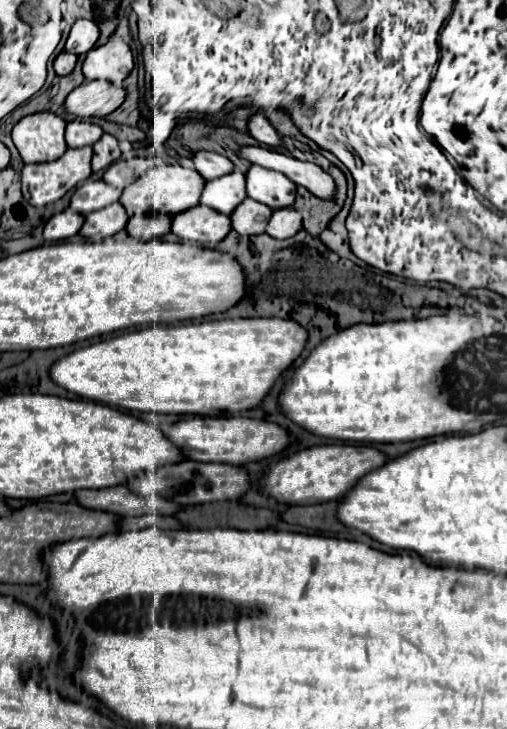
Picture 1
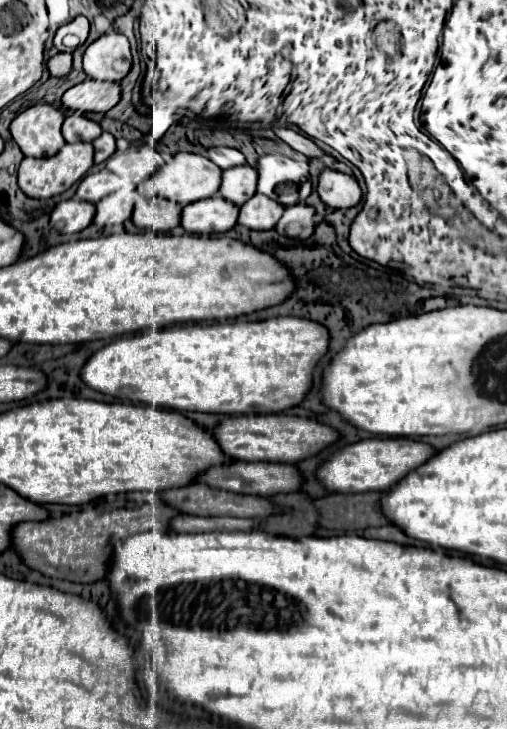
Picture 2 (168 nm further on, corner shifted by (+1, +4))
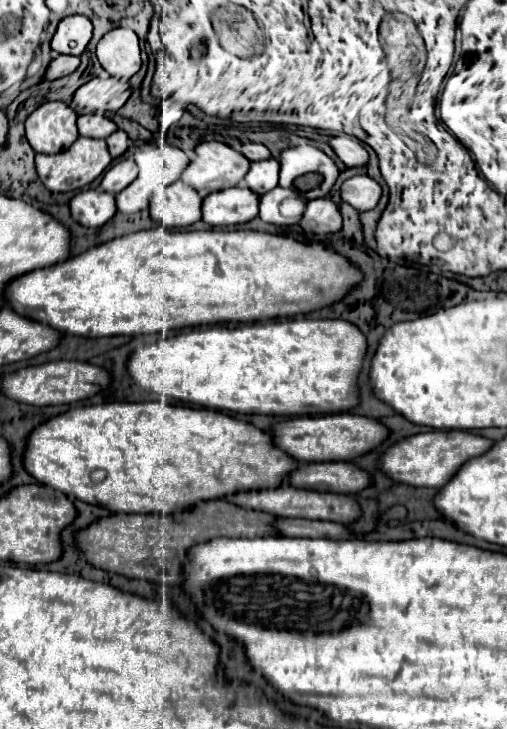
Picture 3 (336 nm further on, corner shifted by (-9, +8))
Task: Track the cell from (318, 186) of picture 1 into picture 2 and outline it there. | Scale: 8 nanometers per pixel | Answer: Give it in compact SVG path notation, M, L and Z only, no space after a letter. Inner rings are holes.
M322 170L318 182L318 194L326 206L332 208L352 208L360 202L362 190L352 176L336 170Z

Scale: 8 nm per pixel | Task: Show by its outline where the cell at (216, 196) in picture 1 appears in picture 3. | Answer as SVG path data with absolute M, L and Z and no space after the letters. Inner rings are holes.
M274 158L252 162L242 184L248 186L258 196L262 196L278 186L278 170L280 170L280 166L278 166L278 160L274 160Z

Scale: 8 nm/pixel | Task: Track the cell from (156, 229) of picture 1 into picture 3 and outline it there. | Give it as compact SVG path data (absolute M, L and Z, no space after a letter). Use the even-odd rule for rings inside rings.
M180 180L150 198L150 214L166 228L186 228L200 220L202 198Z

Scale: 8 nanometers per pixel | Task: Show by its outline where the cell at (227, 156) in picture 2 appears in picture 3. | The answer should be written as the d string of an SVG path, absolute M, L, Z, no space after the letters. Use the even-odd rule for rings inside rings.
M242 144L240 146L240 150L238 150L242 156L246 156L248 160L266 160L266 158L270 158L270 152L268 152L268 148L266 146L262 146L262 144Z

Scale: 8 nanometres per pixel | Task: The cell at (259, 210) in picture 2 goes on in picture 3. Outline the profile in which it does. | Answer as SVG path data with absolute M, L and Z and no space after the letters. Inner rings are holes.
M274 188L270 190L268 194L260 196L260 218L268 224L276 224L276 226L288 226L288 224L296 224L298 220L296 218L284 218L280 212L278 212L278 206L284 198L290 198L290 196L296 196L296 192L292 190L286 190L286 188Z

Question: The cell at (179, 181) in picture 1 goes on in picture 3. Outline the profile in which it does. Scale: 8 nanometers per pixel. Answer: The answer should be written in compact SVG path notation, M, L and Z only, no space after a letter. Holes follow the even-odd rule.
M200 142L194 148L194 154L196 156L190 160L180 180L192 186L202 198L238 186L248 172L250 160L226 144Z

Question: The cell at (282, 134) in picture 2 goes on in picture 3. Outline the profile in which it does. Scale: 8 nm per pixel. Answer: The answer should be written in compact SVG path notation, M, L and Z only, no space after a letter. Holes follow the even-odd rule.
M348 134L330 136L328 144L332 146L332 150L336 152L336 156L346 166L364 166L368 162L368 152L362 146L362 142L358 142L356 138L350 138Z

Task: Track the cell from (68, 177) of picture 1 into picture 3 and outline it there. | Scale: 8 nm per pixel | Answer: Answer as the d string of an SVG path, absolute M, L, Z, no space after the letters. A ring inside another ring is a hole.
M78 138L68 150L58 154L36 154L36 172L40 182L50 192L70 192L88 186L92 180L96 180L112 162L105 139Z

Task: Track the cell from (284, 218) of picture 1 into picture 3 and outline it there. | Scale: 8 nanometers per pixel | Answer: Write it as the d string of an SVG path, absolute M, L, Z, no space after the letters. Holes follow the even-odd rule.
M318 198L306 202L302 220L298 224L302 230L312 234L334 234L342 228L342 216L332 200Z

